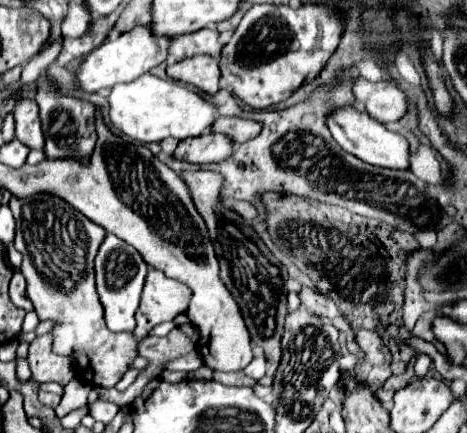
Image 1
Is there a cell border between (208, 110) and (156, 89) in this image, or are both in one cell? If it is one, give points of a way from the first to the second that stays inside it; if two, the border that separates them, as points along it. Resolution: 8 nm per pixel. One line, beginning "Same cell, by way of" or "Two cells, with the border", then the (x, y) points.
Same cell, by way of (182, 105)

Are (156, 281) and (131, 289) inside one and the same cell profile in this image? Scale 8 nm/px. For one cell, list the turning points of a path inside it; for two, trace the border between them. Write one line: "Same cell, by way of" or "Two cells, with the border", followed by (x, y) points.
Two cells, with the border (133, 333), (136, 328), (136, 313), (138, 312), (140, 306), (146, 275), (147, 272), (150, 270), (150, 267)

